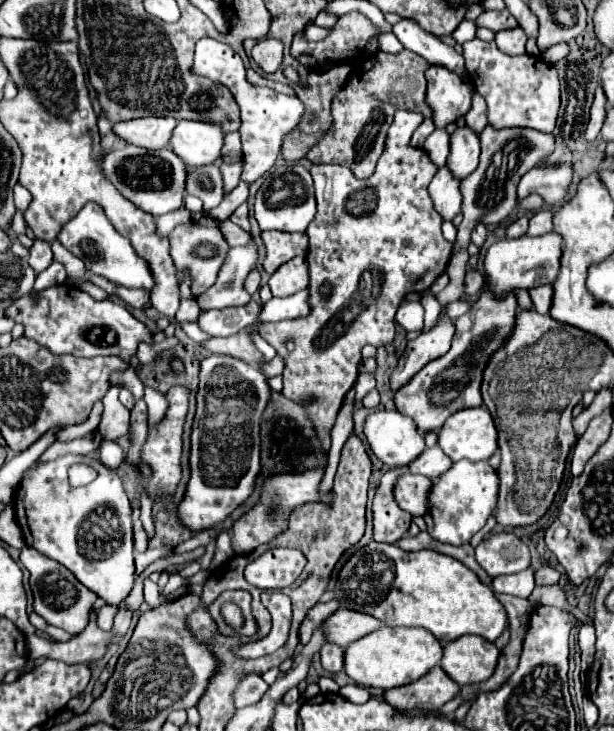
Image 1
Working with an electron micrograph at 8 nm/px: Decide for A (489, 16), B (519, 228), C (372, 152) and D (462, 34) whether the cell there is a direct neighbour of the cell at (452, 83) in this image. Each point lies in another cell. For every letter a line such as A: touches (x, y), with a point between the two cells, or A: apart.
A: apart
B: apart
C: touches (426, 91)
D: apart

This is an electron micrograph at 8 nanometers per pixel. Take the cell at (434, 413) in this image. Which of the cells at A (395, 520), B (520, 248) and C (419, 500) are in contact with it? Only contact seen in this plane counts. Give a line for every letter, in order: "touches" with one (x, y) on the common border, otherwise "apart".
A: apart
B: touches (498, 295)
C: apart

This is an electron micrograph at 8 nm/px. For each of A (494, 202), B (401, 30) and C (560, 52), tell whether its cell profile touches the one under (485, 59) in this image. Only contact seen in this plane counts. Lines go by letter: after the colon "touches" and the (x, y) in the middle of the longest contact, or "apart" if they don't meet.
A: touches (519, 128)
B: touches (464, 63)
C: touches (546, 61)

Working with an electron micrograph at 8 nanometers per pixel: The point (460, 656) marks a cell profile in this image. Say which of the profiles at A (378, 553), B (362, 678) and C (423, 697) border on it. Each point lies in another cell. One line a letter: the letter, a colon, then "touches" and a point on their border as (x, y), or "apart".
A: touches (469, 634)
B: touches (442, 654)
C: touches (449, 675)

